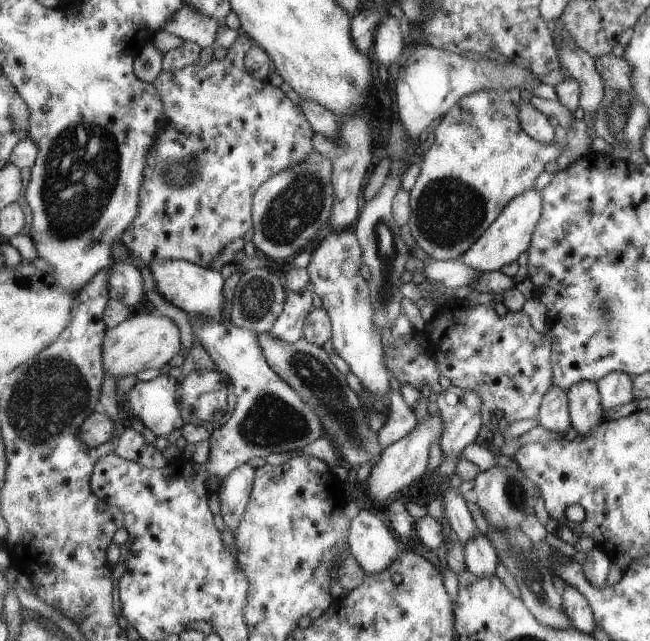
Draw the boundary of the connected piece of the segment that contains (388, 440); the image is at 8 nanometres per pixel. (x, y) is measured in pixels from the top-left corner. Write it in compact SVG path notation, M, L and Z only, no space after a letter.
M393 390L389 405L389 417L378 433L379 436L384 436L384 449L409 434L418 425L418 422L413 408L404 402L400 392Z

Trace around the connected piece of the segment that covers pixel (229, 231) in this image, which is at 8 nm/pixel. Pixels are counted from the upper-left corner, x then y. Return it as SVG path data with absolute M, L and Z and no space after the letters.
M240 32L239 38L232 42L228 49L226 58L222 60L213 59L210 64L200 66L190 64L185 68L174 71L162 71L152 84L159 92L159 96L165 105L165 118L163 119L163 126L159 131L160 144L156 144L156 152L152 152L152 164L148 164L148 184L143 184L141 187L141 204L139 212L135 217L132 228L125 231L123 242L129 253L134 259L142 260L147 263L160 263L168 260L186 260L187 262L196 264L203 268L212 268L211 263L218 257L218 254L236 238L244 238L244 234L252 229L252 212L254 208L255 193L259 191L264 183L267 183L272 176L278 172L284 171L286 168L291 167L292 164L300 163L307 159L314 149L313 144L310 144L312 138L311 124L307 120L304 112L300 116L300 108L286 96L284 102L284 92L280 88L270 88L266 82L258 82L246 70L246 55L252 49L252 40L245 32Z

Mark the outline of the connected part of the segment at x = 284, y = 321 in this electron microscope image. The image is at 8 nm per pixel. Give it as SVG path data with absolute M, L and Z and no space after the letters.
M312 288L302 293L287 292L286 303L279 318L268 330L269 334L282 343L295 344L303 339L307 317L314 310Z

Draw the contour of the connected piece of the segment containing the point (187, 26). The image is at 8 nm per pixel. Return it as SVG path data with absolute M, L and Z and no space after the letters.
M184 3L173 20L165 25L164 31L202 48L216 43L216 32L220 24L220 20L202 15L189 3Z

